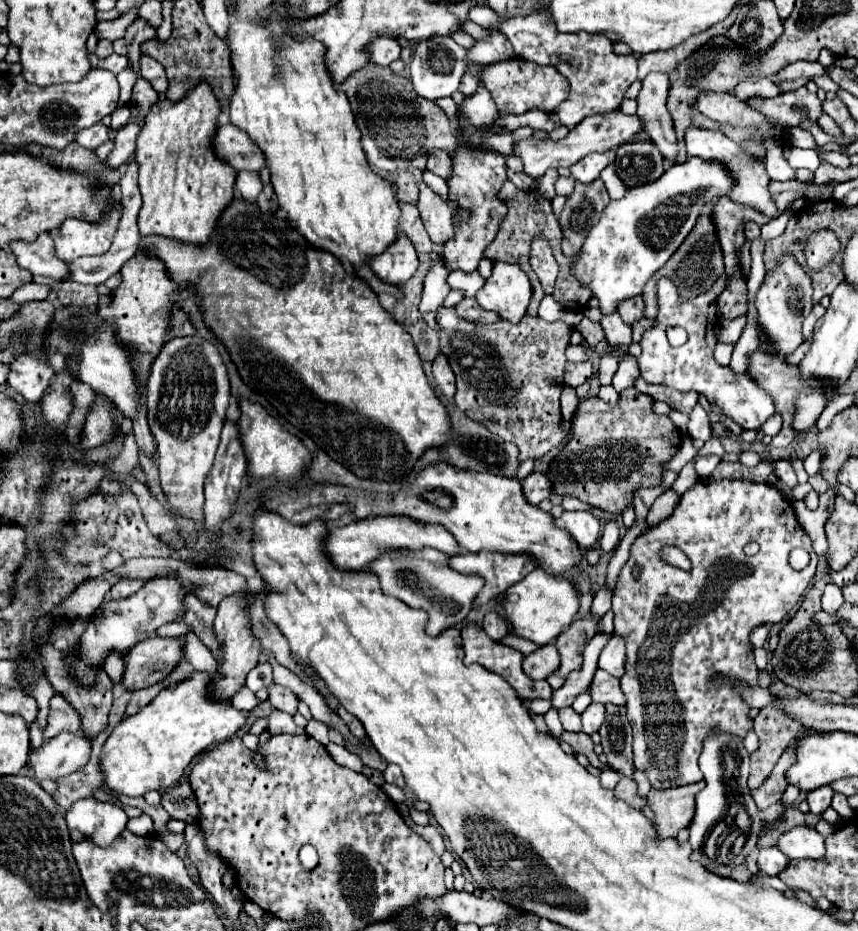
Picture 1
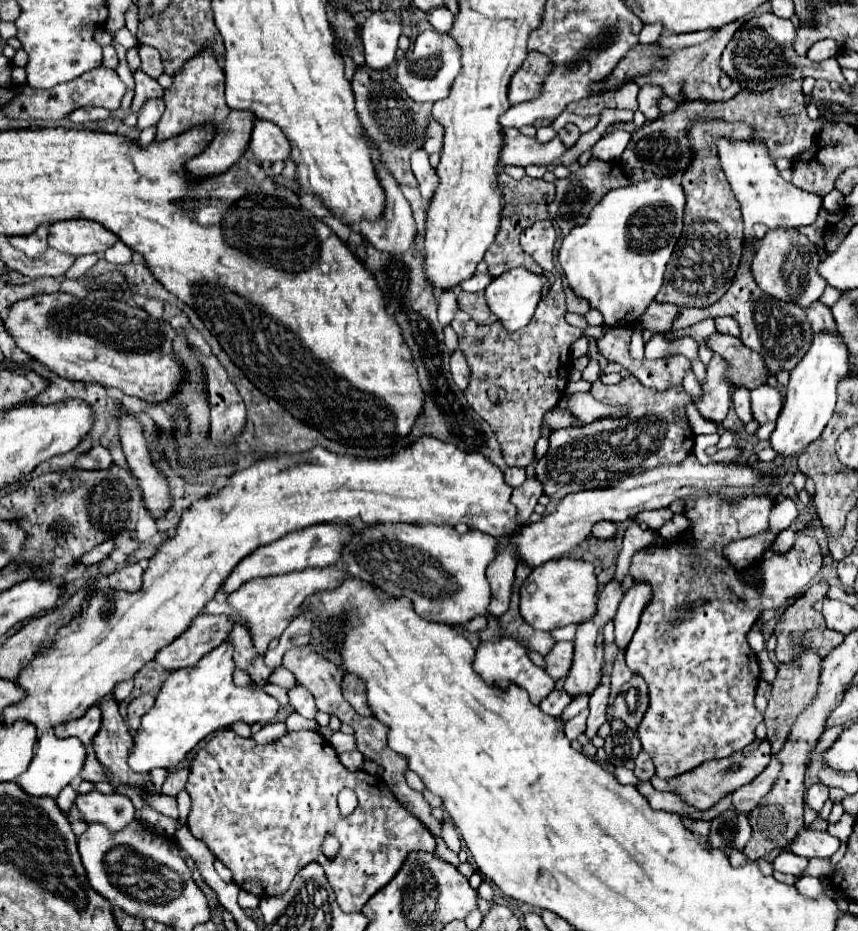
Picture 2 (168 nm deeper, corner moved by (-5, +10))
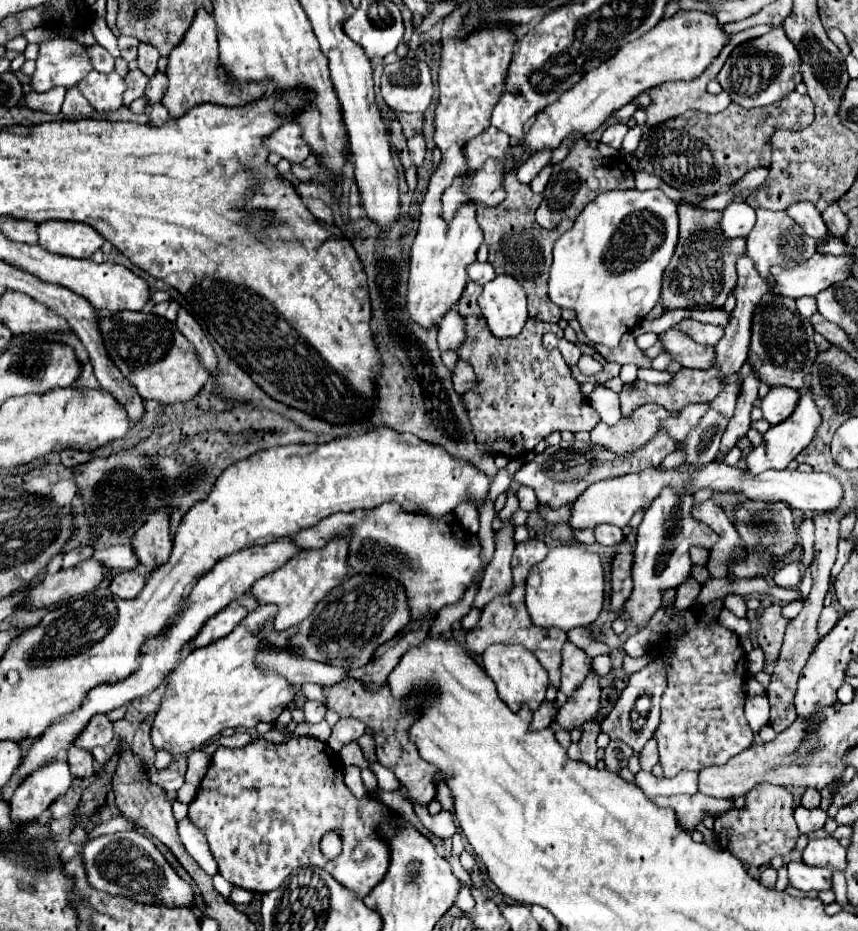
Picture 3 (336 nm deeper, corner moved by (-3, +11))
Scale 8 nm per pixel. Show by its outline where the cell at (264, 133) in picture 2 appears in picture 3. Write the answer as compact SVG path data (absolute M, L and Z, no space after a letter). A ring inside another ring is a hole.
M284 122L278 130L268 134L264 138L264 146L292 164L302 162L310 154L308 144L304 144L304 140L300 138L300 128L296 128L296 124L292 122Z

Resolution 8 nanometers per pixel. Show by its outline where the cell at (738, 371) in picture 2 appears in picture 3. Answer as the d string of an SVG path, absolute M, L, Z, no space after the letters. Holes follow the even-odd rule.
M668 330L660 336L664 342L664 350L674 356L676 362L680 362L684 368L692 370L710 370L716 360L716 350L712 346L704 346L694 342L688 334L680 330Z

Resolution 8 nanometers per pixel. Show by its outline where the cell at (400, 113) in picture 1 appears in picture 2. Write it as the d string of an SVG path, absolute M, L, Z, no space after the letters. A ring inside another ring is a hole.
M360 67L352 81L354 97L356 97L356 113L360 117L362 127L376 141L386 167L394 175L400 185L416 187L416 177L410 169L410 153L422 147L426 117L430 115L430 103L414 103L406 93L402 93L400 85L388 75L388 71L376 71L368 67Z

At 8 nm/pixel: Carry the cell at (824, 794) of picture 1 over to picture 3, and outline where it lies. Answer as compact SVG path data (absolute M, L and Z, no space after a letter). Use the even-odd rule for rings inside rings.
M808 788L802 796L802 806L804 808L818 808L820 806L820 792L814 788Z

